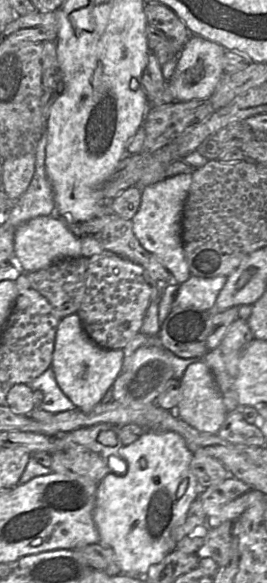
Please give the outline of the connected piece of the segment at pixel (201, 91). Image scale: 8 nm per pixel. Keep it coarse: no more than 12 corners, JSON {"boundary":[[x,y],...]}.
{"boundary":[[191,35],[167,81],[175,101],[211,97],[226,50]]}

